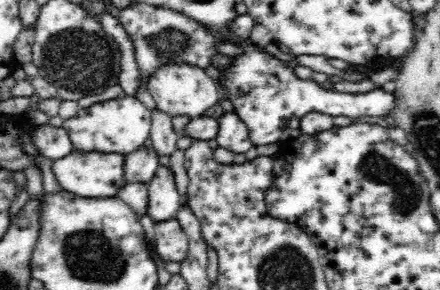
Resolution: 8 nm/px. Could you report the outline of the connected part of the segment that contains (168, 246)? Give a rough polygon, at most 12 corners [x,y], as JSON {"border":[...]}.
{"border":[[177,218],[154,223],[155,248],[181,262],[188,236]]}

